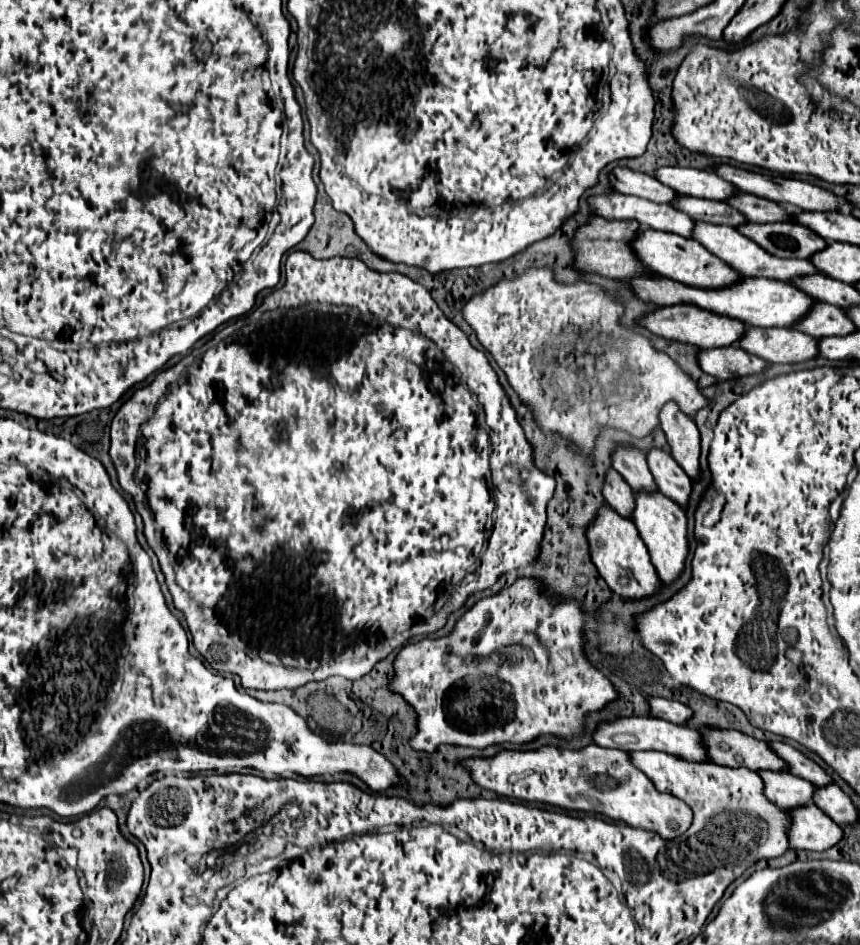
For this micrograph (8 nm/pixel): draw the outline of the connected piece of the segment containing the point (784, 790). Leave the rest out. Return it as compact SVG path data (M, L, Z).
M771 771L761 775L765 779L765 795L769 795L773 803L785 809L797 809L809 805L813 801L813 793L817 791L813 783L789 771Z

